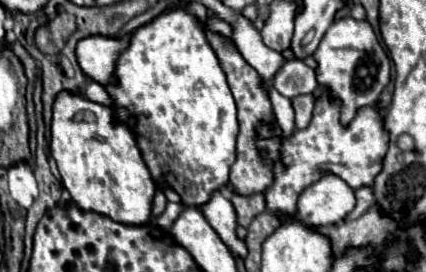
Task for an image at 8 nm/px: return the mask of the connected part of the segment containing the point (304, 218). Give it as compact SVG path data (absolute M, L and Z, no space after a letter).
M324 174L298 198L298 220L308 226L340 222L356 206L354 190L338 176Z

